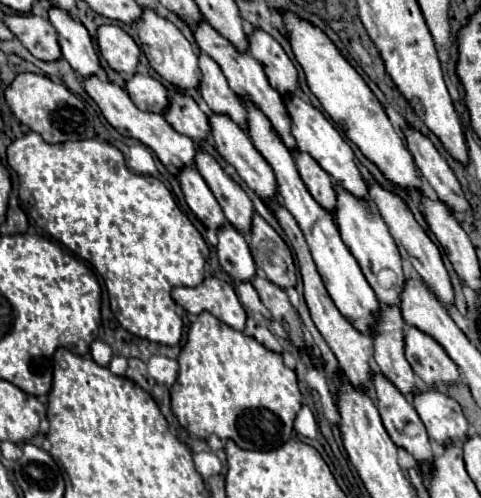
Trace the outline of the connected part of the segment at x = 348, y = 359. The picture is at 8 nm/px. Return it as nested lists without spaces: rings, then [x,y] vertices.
[[[276,198],[270,200],[270,210],[272,210],[272,214],[276,216],[278,224],[282,226],[284,234],[290,238],[292,248],[294,248],[294,252],[296,252],[296,258],[298,258],[298,264],[300,264],[302,282],[304,282],[304,300],[306,300],[306,304],[308,304],[308,310],[310,310],[310,314],[312,314],[312,320],[314,320],[314,324],[316,324],[316,328],[320,330],[320,334],[322,334],[324,340],[328,342],[330,350],[332,350],[334,356],[338,358],[340,368],[344,370],[344,374],[348,376],[348,380],[350,380],[352,384],[360,386],[360,388],[366,388],[368,382],[370,382],[370,374],[372,374],[372,368],[370,368],[372,338],[360,334],[358,330],[354,330],[354,326],[338,312],[338,308],[336,308],[336,304],[332,302],[328,290],[324,288],[324,282],[322,282],[322,278],[320,278],[320,274],[318,274],[318,270],[316,270],[316,264],[314,264],[314,260],[312,260],[312,256],[310,256],[310,250],[308,250],[308,244],[306,244],[306,240],[304,240],[304,236],[302,236],[298,224],[296,224],[294,216],[292,216]]]

